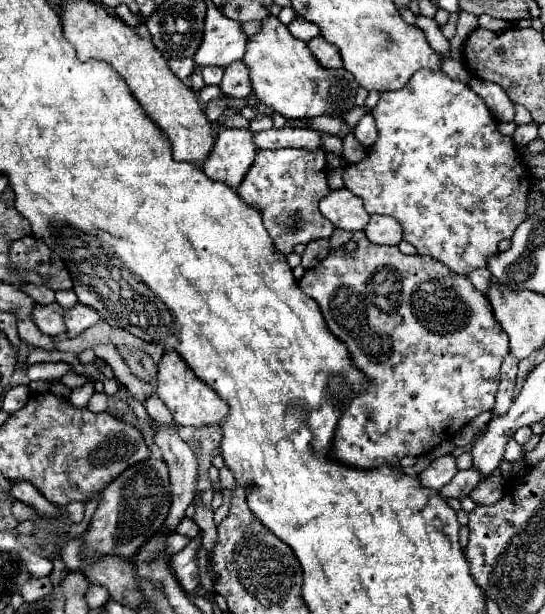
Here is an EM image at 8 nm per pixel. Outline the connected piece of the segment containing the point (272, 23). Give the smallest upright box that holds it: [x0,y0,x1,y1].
[242,16,360,118]

